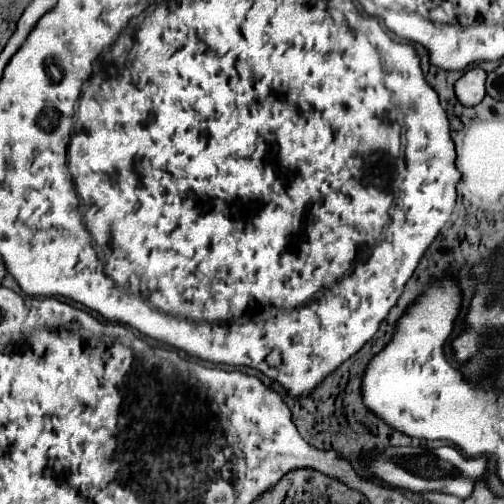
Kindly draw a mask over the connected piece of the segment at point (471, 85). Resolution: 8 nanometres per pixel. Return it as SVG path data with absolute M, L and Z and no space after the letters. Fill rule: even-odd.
M470 69L466 71L454 85L454 93L456 93L456 99L464 105L464 107L474 107L478 105L484 95L486 95L486 73L482 69Z

